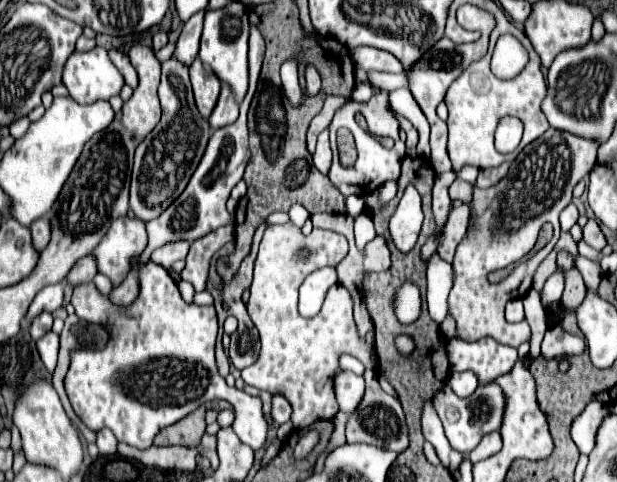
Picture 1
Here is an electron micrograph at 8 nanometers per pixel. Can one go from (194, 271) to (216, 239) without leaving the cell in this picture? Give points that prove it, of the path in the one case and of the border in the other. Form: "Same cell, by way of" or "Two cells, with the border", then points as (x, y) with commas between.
Same cell, by way of (206, 255)

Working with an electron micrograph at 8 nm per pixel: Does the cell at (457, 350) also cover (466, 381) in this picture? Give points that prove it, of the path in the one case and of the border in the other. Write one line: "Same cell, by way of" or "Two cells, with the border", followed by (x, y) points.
Two cells, with the border (449, 370), (459, 371), (460, 373), (462, 373), (462, 371), (472, 371), (472, 373), (474, 373), (474, 375), (478, 377), (479, 385)

